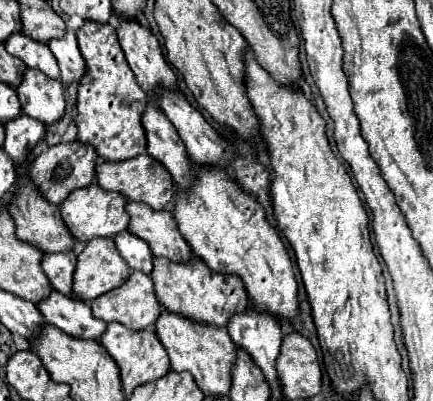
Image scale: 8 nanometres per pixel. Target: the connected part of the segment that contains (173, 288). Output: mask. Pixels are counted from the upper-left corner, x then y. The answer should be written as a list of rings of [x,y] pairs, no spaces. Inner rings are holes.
[[[154,258],[154,270],[150,276],[154,280],[158,302],[166,310],[172,310],[174,314],[180,314],[200,324],[208,322],[212,326],[226,328],[232,314],[242,314],[248,308],[248,296],[240,278],[216,274],[208,270],[208,266],[200,258],[192,258],[184,264],[176,264],[168,258]]]

